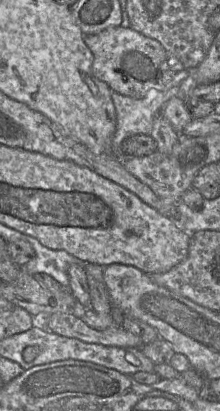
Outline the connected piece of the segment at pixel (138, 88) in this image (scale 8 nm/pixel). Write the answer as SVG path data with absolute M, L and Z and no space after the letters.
M108 28L98 34L83 35L94 56L92 73L105 82L112 91L133 98L142 98L150 90L166 91L194 84L194 71L189 71L169 58L166 50L155 39L146 37L132 28Z

